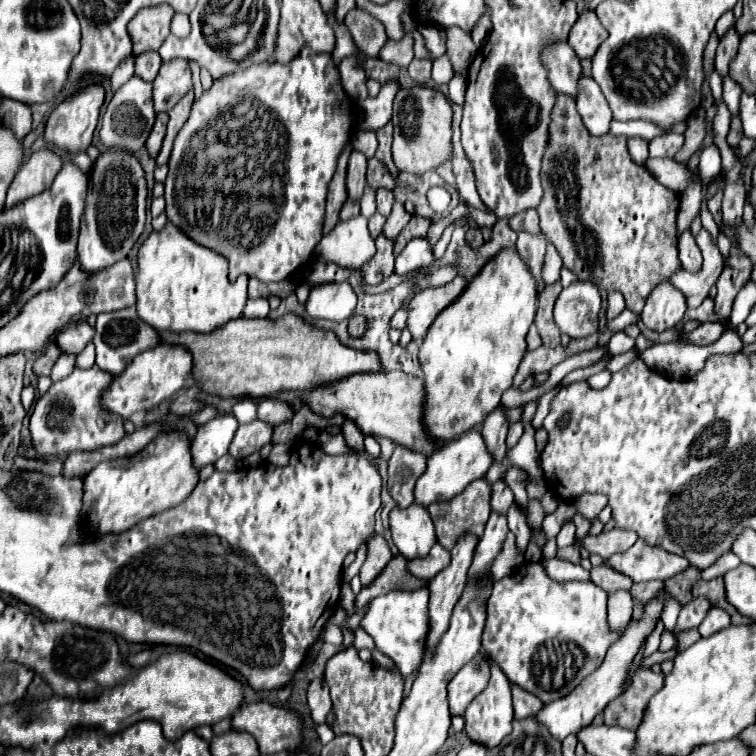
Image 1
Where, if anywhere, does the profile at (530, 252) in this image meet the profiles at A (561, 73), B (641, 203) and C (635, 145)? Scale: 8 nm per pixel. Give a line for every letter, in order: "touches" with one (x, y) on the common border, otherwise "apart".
A: apart
B: touches (545, 236)
C: apart

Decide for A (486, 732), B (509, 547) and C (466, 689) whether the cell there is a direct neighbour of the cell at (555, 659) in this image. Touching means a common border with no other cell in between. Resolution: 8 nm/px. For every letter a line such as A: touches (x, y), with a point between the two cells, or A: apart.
A: touches (501, 671)
B: touches (509, 575)
C: touches (486, 655)

